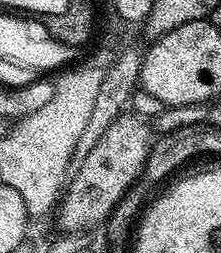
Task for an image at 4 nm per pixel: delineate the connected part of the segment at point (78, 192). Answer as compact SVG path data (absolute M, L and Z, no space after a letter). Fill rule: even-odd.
M134 111L127 112L116 118L105 129L104 133L85 155L75 177L73 174L73 177L69 180L58 209L63 225L68 228L65 230L78 231L74 229L90 227L94 222L101 224L109 218L114 207L123 198L127 190L141 178L152 146L152 138L150 139L150 137L154 133L149 120L144 115Z

